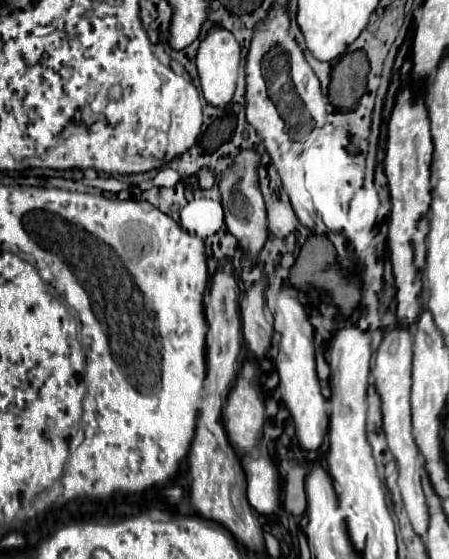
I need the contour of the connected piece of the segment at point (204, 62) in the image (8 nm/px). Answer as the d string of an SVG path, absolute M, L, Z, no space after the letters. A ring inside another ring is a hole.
M213 27L207 31L205 39L199 43L197 49L197 71L199 71L199 83L201 91L207 99L207 103L217 105L217 107L229 107L233 93L235 93L235 83L237 83L237 71L239 71L239 61L241 61L241 47L231 31L225 27Z

